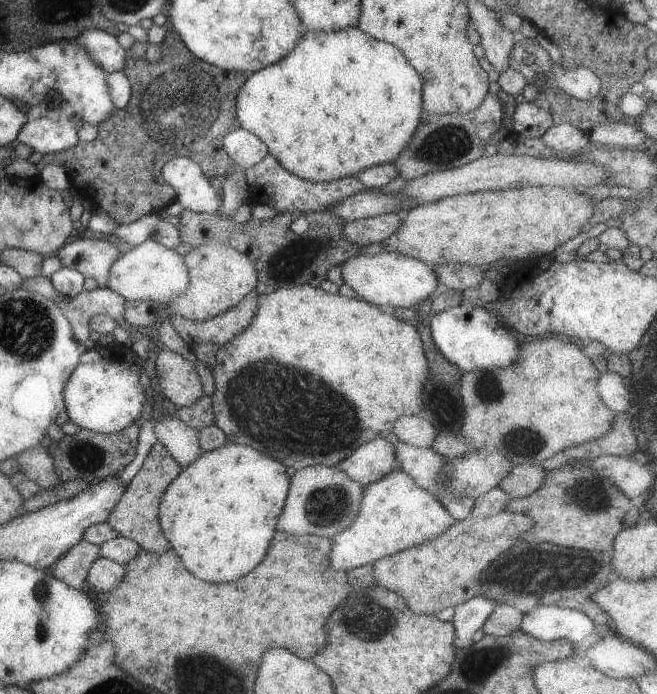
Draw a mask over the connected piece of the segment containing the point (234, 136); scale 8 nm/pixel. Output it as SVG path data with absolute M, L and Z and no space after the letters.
M237 128L222 138L222 147L233 164L248 169L257 164L267 153L268 148L252 132Z

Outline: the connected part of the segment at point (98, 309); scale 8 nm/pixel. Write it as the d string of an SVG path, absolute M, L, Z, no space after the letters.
M96 287L90 291L78 292L72 299L62 298L54 303L70 322L76 340L88 349L96 345L88 338L88 322L93 315L111 317L118 326L130 330L130 325L123 318L124 302L125 299L111 289Z

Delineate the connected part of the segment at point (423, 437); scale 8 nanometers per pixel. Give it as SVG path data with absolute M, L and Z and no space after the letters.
M422 415L400 416L392 428L392 437L414 447L427 447L433 444L437 431Z

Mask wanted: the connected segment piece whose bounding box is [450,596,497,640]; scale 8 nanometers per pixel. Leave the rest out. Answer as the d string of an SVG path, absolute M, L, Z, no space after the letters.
M491 597L471 598L465 604L460 604L454 608L450 622L457 638L467 640L471 634L482 628L482 624L489 613L497 606L497 602L489 600L489 598Z

